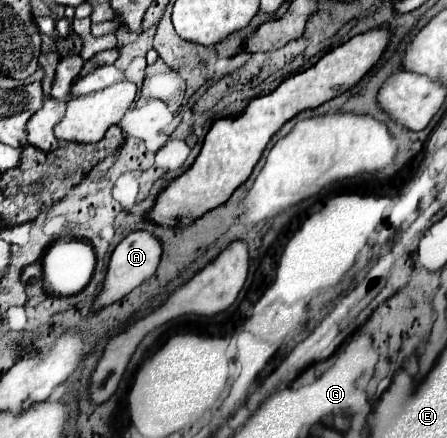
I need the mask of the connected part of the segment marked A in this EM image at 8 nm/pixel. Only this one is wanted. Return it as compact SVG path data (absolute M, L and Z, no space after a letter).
M146 230L130 232L116 246L116 250L112 252L108 274L106 274L106 280L104 280L104 290L96 298L94 306L102 308L102 306L108 306L108 304L124 298L126 294L130 294L136 286L140 286L144 280L148 280L150 276L154 276L154 272L156 272L156 268L160 264L160 258L162 258L162 240L160 238L156 238L154 234L150 234Z

